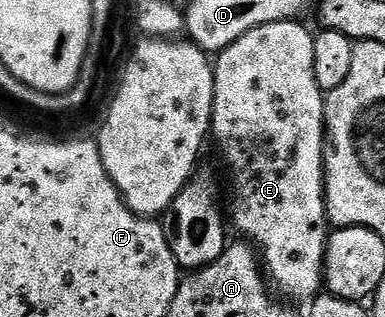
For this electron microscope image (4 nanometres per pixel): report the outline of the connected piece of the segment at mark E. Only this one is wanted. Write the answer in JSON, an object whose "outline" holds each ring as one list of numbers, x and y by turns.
{"outline":[[290,21,288,23,268,23,267,25,259,25,255,29,251,29,251,33,243,33,243,37,239,37,239,41,235,41,227,50,220,52,216,56,215,66,213,69,213,80,215,81,215,89,213,90,213,121,211,124,211,135,217,143,221,146,221,155,225,158,225,167,229,170,229,183,233,186,233,219,231,215,231,223,242,231,240,233,246,240,252,241,255,244,256,250,259,252,260,258,263,260,264,270,267,272,268,278,273,279,290,295,288,298,293,299,306,299,312,301,322,294,323,284,325,281,325,250,329,244,329,236,331,234,331,224,329,222,329,210,325,207,325,100,327,98,326,92,321,90,319,81,317,80,317,70,315,69,315,45,313,40,315,38,314,32,308,31,304,27,304,22]]}

